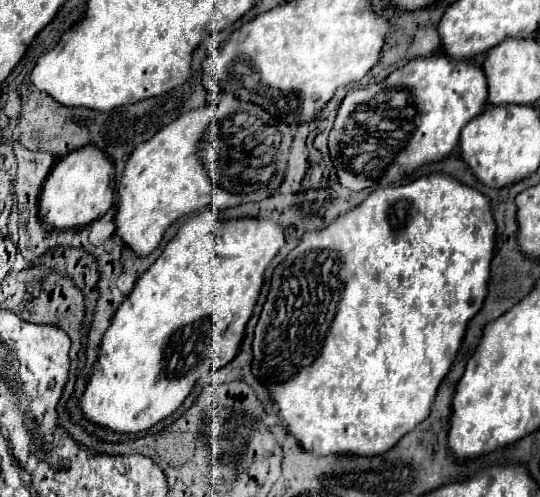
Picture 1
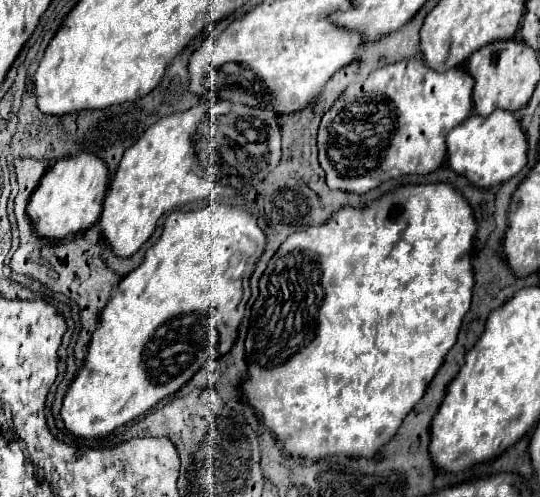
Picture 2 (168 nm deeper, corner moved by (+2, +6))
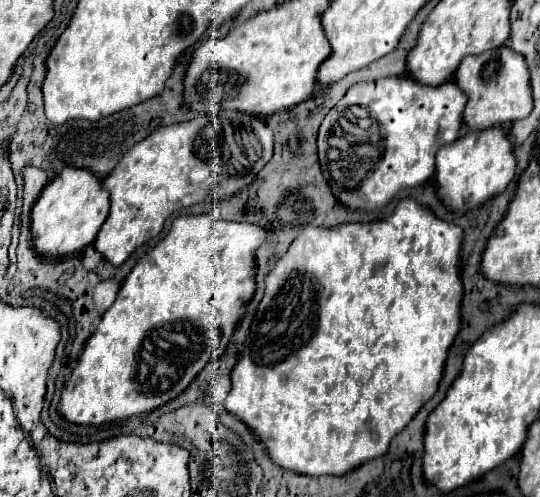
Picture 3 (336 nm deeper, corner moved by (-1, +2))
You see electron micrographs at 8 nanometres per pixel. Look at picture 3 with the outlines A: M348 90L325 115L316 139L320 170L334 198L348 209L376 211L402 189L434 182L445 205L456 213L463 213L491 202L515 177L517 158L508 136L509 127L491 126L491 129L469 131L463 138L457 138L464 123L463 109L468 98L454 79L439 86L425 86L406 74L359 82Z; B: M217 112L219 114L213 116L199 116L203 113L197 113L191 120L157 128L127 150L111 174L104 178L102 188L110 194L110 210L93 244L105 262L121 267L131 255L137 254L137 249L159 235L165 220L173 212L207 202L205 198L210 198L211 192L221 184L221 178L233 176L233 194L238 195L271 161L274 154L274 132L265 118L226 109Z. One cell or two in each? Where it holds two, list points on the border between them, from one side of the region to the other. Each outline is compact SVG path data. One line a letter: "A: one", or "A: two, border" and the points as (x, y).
A: two, border (458, 138), (448, 144), (444, 144), (435, 154), (433, 181)
B: one

